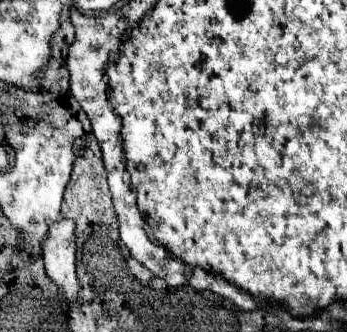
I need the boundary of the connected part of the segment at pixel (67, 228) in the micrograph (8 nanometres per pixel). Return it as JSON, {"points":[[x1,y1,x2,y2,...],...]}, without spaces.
{"points":[[70,219,50,225,50,231,42,243,42,257,48,277,64,291,68,301,76,301,80,285,76,279,74,223]]}

